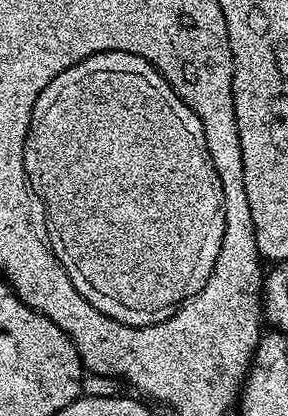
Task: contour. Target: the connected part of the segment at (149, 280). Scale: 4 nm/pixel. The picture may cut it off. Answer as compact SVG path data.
M107 51L85 57L79 63L67 67L35 99L37 117L33 117L33 133L29 133L29 173L33 173L33 185L45 193L49 201L49 229L53 229L53 245L61 253L63 265L69 265L68 273L73 273L77 289L93 301L93 307L101 305L105 313L121 317L121 321L157 321L165 313L173 313L173 305L189 293L201 289L201 281L209 277L209 265L217 257L217 241L221 241L221 185L217 185L217 173L209 165L209 153L205 153L205 137L201 137L201 125L193 121L193 111L175 95L175 91L163 79L161 72L147 59L134 53Z

